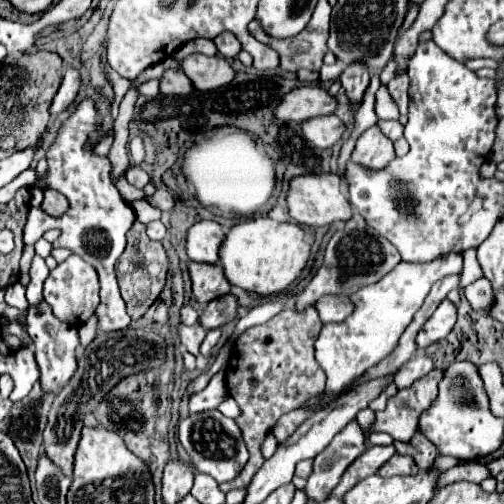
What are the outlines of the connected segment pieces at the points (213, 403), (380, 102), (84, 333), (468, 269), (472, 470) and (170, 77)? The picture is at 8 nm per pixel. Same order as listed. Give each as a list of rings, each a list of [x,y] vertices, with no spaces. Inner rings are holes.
[[[220,371],[210,379],[206,389],[202,389],[200,393],[194,393],[190,397],[190,413],[216,409],[226,399],[228,399],[228,389],[226,389],[226,381],[224,381],[224,373]]]
[[[380,87],[376,93],[375,113],[379,119],[383,120],[398,120],[400,117],[398,107],[386,87]]]
[[[92,315],[82,327],[80,327],[80,345],[82,347],[86,347],[94,337],[96,337],[96,325],[98,325],[98,321],[96,321],[96,315]]]
[[[470,249],[464,253],[464,271],[460,275],[460,285],[458,287],[466,287],[472,281],[476,281],[482,275],[482,269],[476,261],[476,249]]]
[[[472,463],[472,465],[456,465],[448,471],[444,471],[438,481],[436,481],[436,489],[452,483],[452,481],[472,481],[472,483],[482,483],[488,477],[488,469],[484,465]]]
[[[168,71],[160,81],[160,91],[162,95],[174,97],[174,95],[188,95],[194,91],[194,87],[182,71]]]

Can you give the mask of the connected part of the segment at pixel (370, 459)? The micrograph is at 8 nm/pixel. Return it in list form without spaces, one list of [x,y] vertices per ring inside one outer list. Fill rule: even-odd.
[[[390,445],[390,447],[370,447],[366,449],[346,471],[344,471],[344,477],[340,479],[340,483],[336,485],[336,489],[332,491],[332,497],[344,497],[346,491],[350,491],[358,481],[362,481],[364,477],[370,477],[374,475],[392,455],[396,453],[396,449]]]

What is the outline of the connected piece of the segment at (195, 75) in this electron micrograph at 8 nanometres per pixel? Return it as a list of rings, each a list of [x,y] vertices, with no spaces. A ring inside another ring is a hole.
[[[190,55],[182,61],[182,67],[198,91],[214,91],[234,79],[234,69],[222,55]]]

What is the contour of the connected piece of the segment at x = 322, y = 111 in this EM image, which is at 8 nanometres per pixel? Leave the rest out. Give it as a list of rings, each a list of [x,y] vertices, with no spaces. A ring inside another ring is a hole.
[[[304,85],[284,95],[276,109],[276,117],[282,121],[308,121],[312,117],[332,115],[338,107],[338,99],[330,97],[324,87]]]

